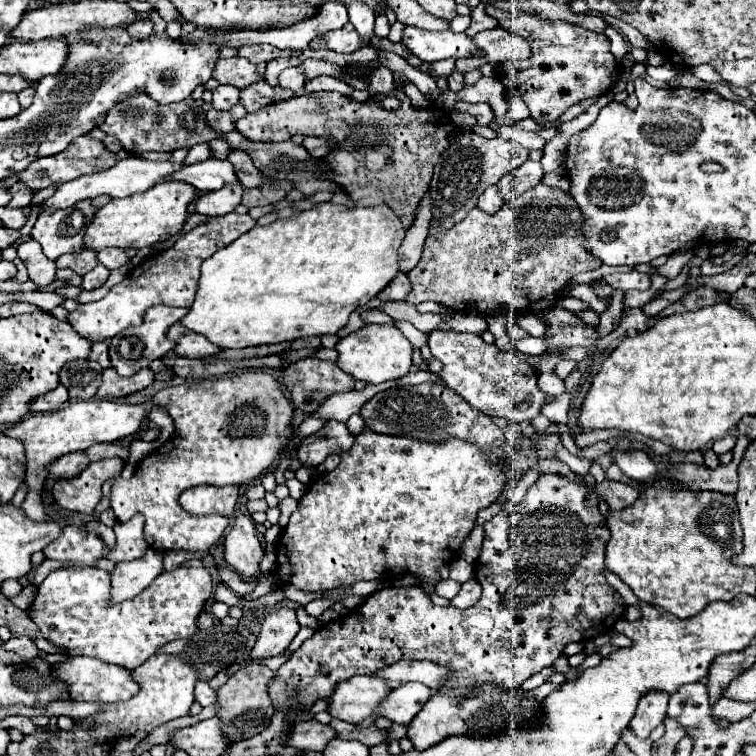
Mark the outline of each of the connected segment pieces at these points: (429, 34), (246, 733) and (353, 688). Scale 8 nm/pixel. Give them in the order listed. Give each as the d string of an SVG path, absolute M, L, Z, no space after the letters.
M405 27L403 43L407 49L417 55L421 61L435 63L441 59L465 59L465 57L481 57L475 41L465 33L445 31L425 31L417 27Z
M247 663L243 665L239 671L235 671L227 683L223 687L217 689L217 705L219 705L219 713L217 717L223 723L223 731L225 735L233 737L233 741L241 741L241 739L249 739L261 731L265 731L269 727L269 721L275 713L275 707L271 703L269 697L269 681L275 677L275 671L271 671L267 665L263 663Z
M351 677L347 681L341 681L335 693L329 697L329 713L337 719L359 725L377 713L381 701L389 695L389 691L391 689L387 687L387 681L381 677Z

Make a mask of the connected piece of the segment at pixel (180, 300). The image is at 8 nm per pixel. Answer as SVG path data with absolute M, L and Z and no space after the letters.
M229 213L223 217L211 217L207 223L197 225L189 233L185 233L177 243L161 251L159 255L151 255L145 259L139 267L131 271L131 275L115 285L103 299L79 305L75 311L69 313L69 323L77 333L87 337L89 341L103 341L109 337L115 337L123 329L137 327L143 321L145 309L153 305L171 305L171 307L189 307L195 301L195 293L199 287L199 267L205 259L209 259L215 251L221 247L233 243L237 237L241 237L245 231L255 227L255 219L249 215L237 215Z

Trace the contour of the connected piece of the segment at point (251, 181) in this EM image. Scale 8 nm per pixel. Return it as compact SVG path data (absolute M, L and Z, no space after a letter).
M231 149L227 159L233 163L233 167L237 171L237 177L243 183L243 187L259 187L265 181L265 177L259 173L259 169L253 165L251 157L245 151Z

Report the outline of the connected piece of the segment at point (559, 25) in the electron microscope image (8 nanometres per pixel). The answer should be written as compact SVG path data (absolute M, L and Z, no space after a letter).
M489 3L485 5L485 11L505 29L531 43L533 55L525 61L507 61L499 65L497 77L505 87L519 89L537 123L557 121L571 105L589 97L601 97L619 81L617 61L611 55L609 39L603 33L593 33L565 21L539 19L533 17L533 13L501 13L501 9L493 9Z

